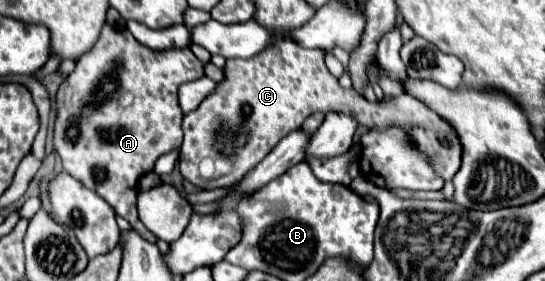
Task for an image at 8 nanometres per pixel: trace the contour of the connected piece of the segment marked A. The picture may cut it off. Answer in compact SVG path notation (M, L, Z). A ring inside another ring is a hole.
M105 22L93 50L81 56L75 70L57 90L53 144L61 156L63 170L97 192L151 242L155 242L155 236L137 216L137 180L153 170L161 154L181 148L183 114L177 102L177 88L201 76L203 62L189 48L151 50L137 42L127 28L115 28ZM127 94L131 94L131 102L123 104Z

